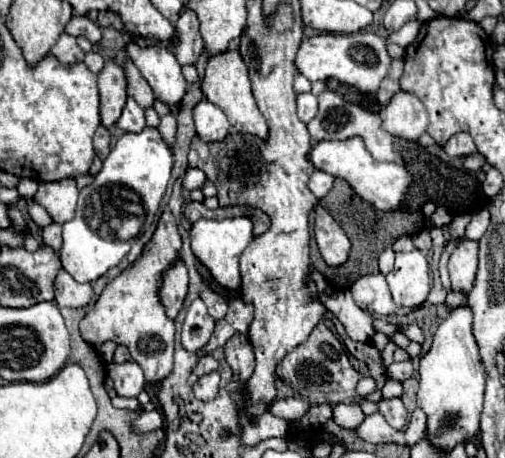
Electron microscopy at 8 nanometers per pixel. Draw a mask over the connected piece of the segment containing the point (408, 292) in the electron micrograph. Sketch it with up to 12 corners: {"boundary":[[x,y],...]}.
{"boundary":[[417,249],[397,253],[387,285],[397,305],[421,305],[429,263]]}

